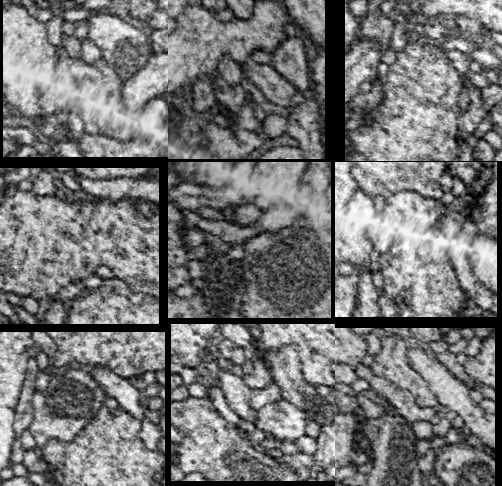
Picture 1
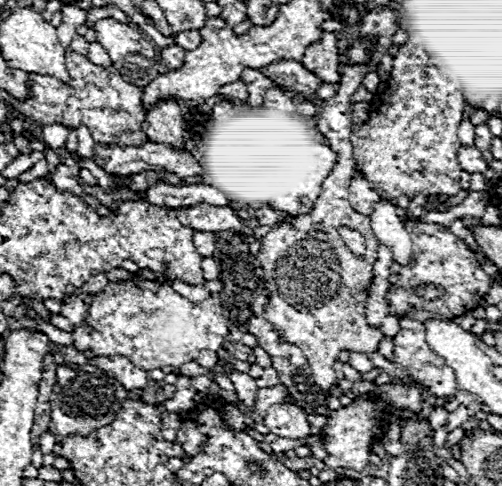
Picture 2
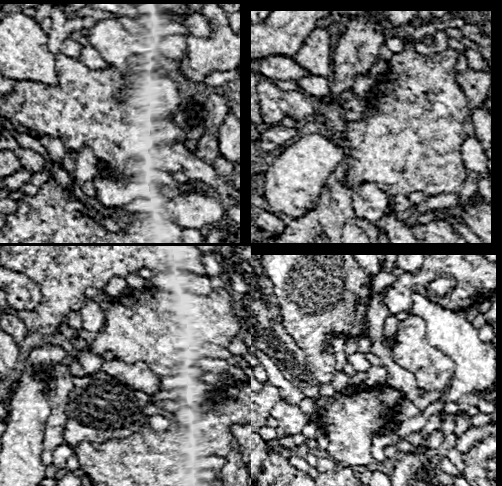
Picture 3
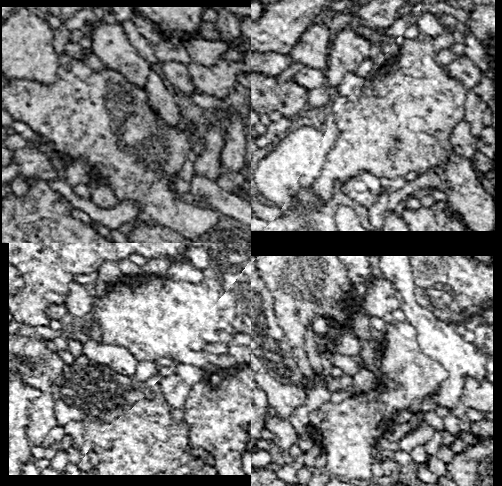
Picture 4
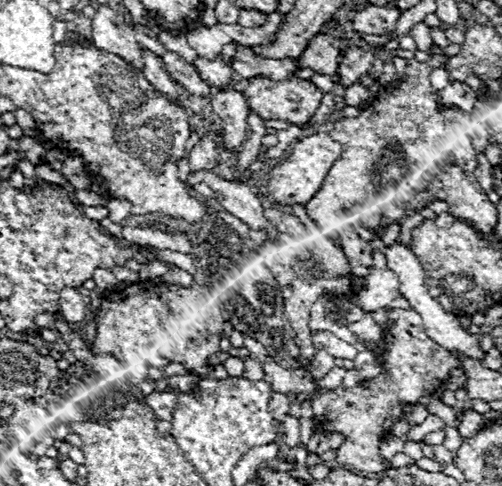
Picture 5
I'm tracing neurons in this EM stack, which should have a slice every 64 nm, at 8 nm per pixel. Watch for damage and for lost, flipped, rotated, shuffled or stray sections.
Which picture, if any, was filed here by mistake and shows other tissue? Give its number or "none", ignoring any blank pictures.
none

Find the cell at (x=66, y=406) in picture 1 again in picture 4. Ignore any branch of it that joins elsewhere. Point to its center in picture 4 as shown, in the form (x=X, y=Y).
(x=86, y=391)

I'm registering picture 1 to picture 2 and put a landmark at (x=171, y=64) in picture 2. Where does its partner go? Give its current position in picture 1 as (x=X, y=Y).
(x=163, y=47)

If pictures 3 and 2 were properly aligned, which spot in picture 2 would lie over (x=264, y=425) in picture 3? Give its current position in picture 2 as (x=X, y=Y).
(x=257, y=430)

